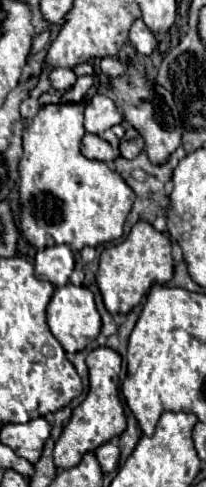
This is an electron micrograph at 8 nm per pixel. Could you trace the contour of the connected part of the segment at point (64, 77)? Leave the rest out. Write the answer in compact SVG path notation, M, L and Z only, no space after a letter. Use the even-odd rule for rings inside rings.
M56 67L48 73L48 79L50 79L50 85L56 89L56 91L66 91L74 85L76 81L76 75L72 69L66 69L66 67Z

